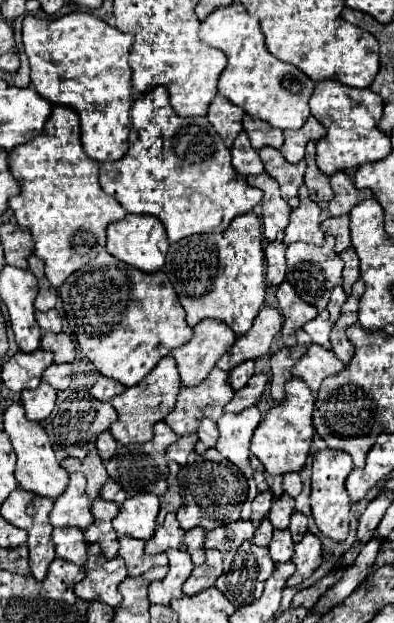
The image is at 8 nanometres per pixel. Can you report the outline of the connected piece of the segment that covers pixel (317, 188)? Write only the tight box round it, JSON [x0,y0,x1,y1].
[304,141,334,203]

